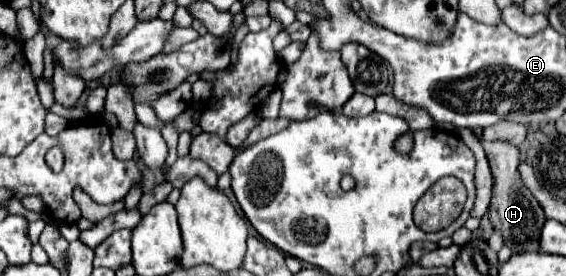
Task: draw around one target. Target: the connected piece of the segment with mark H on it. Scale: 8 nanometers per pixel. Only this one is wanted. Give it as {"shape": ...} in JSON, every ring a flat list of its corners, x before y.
{"shape":[[483,141,483,149,487,153,491,171,493,171,493,199,489,207,489,221,495,231,501,233,503,243,513,249,513,253,525,253,533,251,539,253,539,239,541,239,541,229,545,225,545,213,537,199,531,195,531,191,521,183,521,177,517,175,517,165,519,165,519,149,515,145,503,143,503,141]]}

